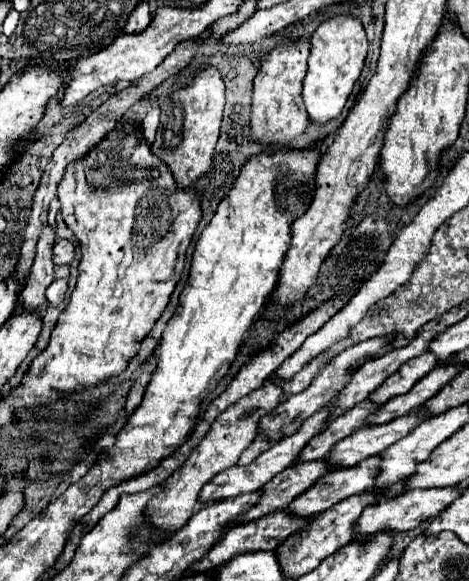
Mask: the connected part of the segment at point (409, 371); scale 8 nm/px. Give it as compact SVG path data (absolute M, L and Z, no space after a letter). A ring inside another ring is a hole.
M426 351L424 355L404 363L394 375L390 375L390 379L386 379L372 395L370 399L374 403L386 403L388 399L408 393L416 381L420 381L420 377L428 375L428 371L432 371L436 367L436 355L432 355L432 351Z

